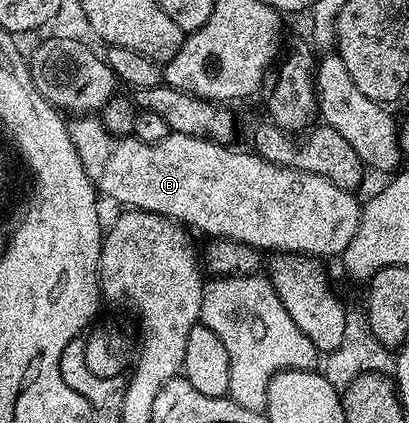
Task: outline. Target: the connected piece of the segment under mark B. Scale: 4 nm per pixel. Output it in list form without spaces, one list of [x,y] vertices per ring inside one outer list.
[[[84,114],[81,115],[79,118],[73,119],[76,120],[72,123],[67,125],[68,127],[68,134],[72,139],[74,146],[78,152],[78,158],[82,160],[82,166],[86,170],[86,174],[91,178],[93,186],[95,186],[97,193],[101,197],[109,196],[110,199],[113,200],[116,204],[124,204],[120,205],[123,206],[125,209],[128,210],[139,210],[142,212],[157,212],[160,216],[167,216],[170,220],[175,220],[179,222],[181,225],[189,226],[188,224],[193,224],[194,227],[197,228],[200,232],[205,232],[205,237],[208,238],[223,238],[226,240],[237,240],[238,242],[242,242],[243,244],[249,244],[251,248],[255,248],[257,250],[265,250],[264,248],[276,248],[272,250],[277,250],[279,253],[281,252],[299,252],[305,256],[310,256],[313,258],[325,258],[324,256],[336,256],[339,257],[343,252],[346,250],[346,246],[350,246],[350,238],[354,238],[354,234],[358,230],[358,226],[360,225],[360,214],[362,211],[362,204],[361,201],[356,201],[351,191],[346,188],[339,188],[338,186],[334,186],[334,182],[330,182],[326,178],[322,178],[318,174],[310,174],[309,172],[303,172],[302,170],[298,170],[297,168],[287,168],[286,166],[278,166],[274,162],[266,162],[262,157],[256,155],[255,151],[247,150],[248,152],[239,152],[236,148],[228,148],[232,147],[229,146],[227,143],[224,142],[217,142],[215,140],[205,140],[203,136],[191,136],[190,134],[178,134],[177,132],[169,132],[166,138],[162,138],[162,142],[154,142],[151,144],[150,142],[142,142],[141,140],[136,139],[135,136],[115,136],[114,134],[110,134],[104,128],[104,124],[97,118],[95,115],[92,114]]]

